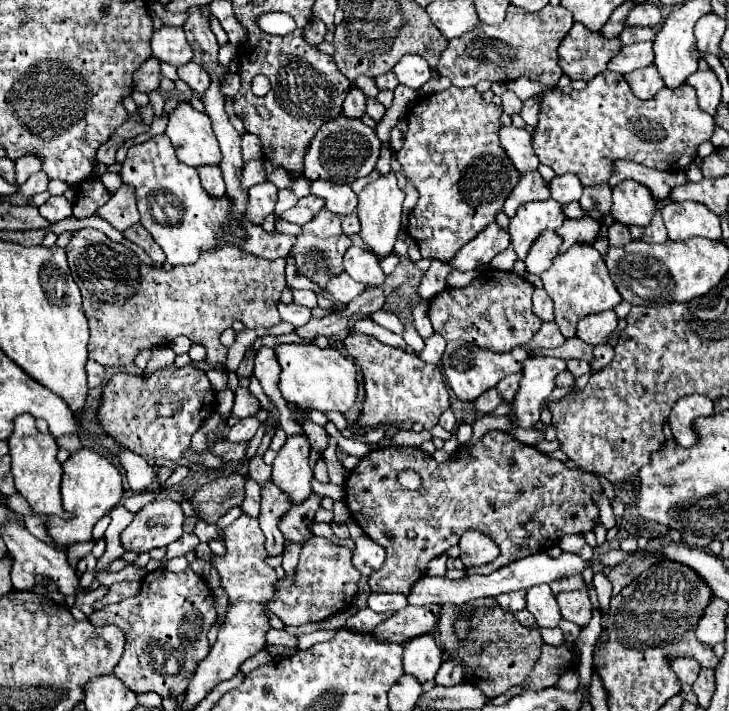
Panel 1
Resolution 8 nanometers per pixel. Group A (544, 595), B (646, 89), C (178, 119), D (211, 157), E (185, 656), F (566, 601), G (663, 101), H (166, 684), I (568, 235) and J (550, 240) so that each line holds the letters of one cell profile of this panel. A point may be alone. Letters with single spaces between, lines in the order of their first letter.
A
B
C D
E H
F
G
I
J

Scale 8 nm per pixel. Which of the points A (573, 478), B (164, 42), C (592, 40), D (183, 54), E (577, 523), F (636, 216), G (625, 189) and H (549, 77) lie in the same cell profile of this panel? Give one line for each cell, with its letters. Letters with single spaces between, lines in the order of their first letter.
A E
B D
C
F G
H

